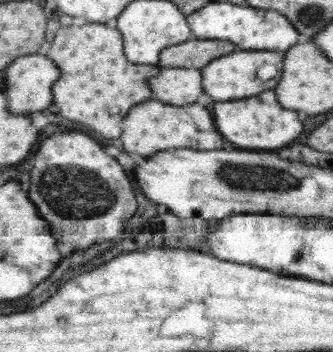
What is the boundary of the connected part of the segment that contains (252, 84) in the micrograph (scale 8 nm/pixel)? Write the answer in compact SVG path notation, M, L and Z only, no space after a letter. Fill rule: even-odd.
M252 50L235 51L230 53L231 57L221 57L219 61L211 61L207 69L203 68L203 89L204 95L211 95L215 101L241 100L251 96L259 95L261 92L277 87L277 81L281 79L283 73L283 55L277 53L277 50L263 51L263 53L253 53ZM263 63L273 63L277 65L277 77L275 81L261 81L257 79L257 69Z

